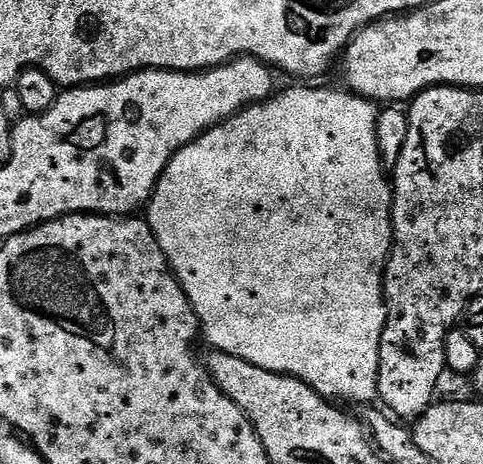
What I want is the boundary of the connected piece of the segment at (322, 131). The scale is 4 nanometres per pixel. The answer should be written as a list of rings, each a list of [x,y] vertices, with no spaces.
[[[299,86],[303,87],[280,90],[262,103],[240,111],[217,127],[209,128],[192,143],[182,147],[169,161],[165,173],[161,173],[146,208],[145,218],[165,253],[172,275],[189,297],[195,316],[201,320],[202,338],[208,339],[214,350],[241,357],[241,361],[249,361],[249,365],[269,369],[278,375],[291,375],[294,379],[305,381],[305,385],[328,401],[371,405],[379,399],[381,333],[387,320],[383,277],[391,249],[393,198],[393,183],[378,149],[377,121],[380,108],[372,100],[356,95],[350,89],[334,91],[331,87]]]

